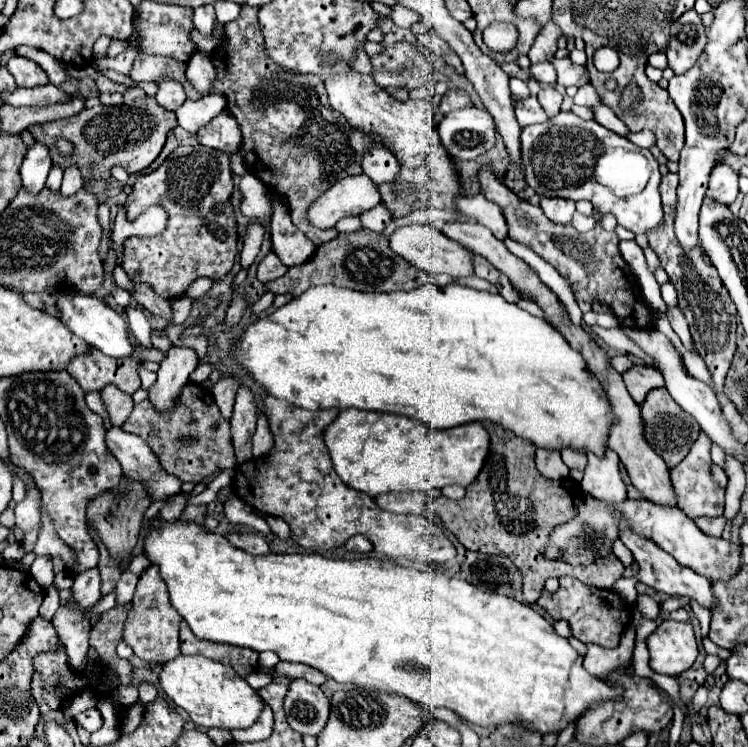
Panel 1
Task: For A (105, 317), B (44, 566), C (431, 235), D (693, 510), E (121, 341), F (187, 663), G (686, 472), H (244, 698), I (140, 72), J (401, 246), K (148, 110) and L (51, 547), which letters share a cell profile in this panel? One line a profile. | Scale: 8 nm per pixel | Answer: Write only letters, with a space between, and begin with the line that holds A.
A E
B
C J
D G
F H
I
K
L

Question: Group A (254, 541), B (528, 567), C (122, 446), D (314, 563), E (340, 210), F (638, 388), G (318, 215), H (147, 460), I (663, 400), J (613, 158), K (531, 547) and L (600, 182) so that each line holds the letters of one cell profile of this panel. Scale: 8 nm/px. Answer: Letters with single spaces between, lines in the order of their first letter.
A
B K
C H
D
E G
F
I
J L

